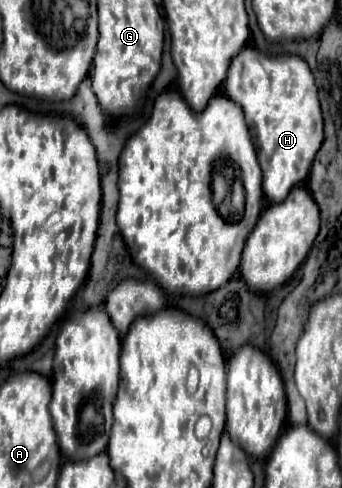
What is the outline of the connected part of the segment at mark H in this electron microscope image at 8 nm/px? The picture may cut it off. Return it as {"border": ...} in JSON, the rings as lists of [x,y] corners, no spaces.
{"border":[[[244,46],[228,68],[224,92],[244,110],[264,172],[262,188],[266,198],[282,202],[294,186],[308,178],[310,164],[324,138],[318,88],[306,60],[298,54],[270,56],[258,48]]]}

